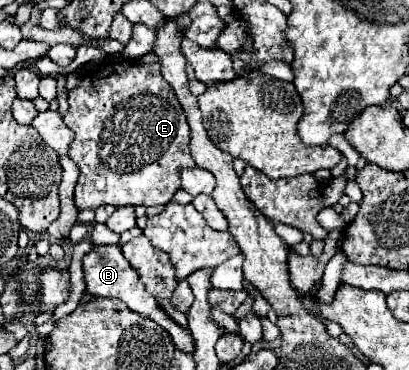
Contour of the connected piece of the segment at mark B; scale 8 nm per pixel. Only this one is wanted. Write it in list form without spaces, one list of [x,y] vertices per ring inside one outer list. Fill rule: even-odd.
[[[99,246],[99,254],[95,250],[91,250],[85,258],[83,258],[83,270],[85,270],[85,284],[87,284],[87,292],[93,296],[107,296],[107,298],[117,298],[121,302],[125,302],[125,306],[137,314],[141,314],[143,318],[149,318],[153,322],[157,322],[163,330],[169,332],[175,348],[181,348],[189,354],[193,354],[193,336],[189,334],[189,330],[185,330],[183,326],[179,326],[175,320],[171,320],[161,306],[157,304],[157,300],[153,300],[153,294],[149,294],[143,286],[143,282],[139,280],[139,274],[131,268],[131,264],[125,260],[123,252],[119,246]]]

